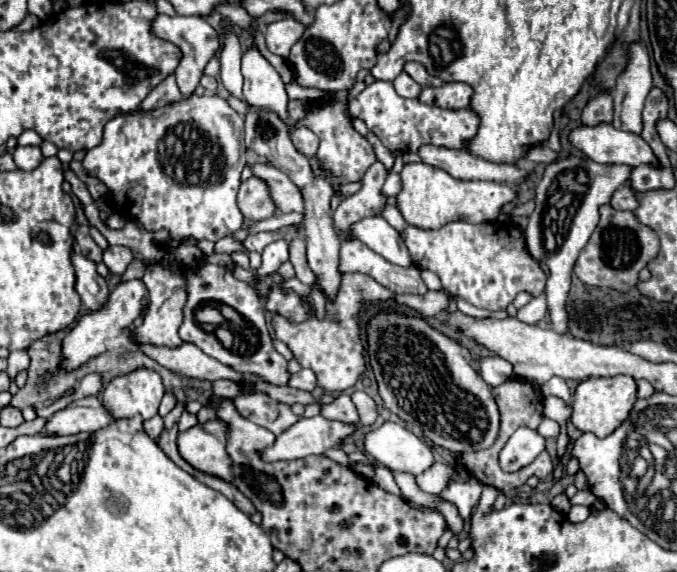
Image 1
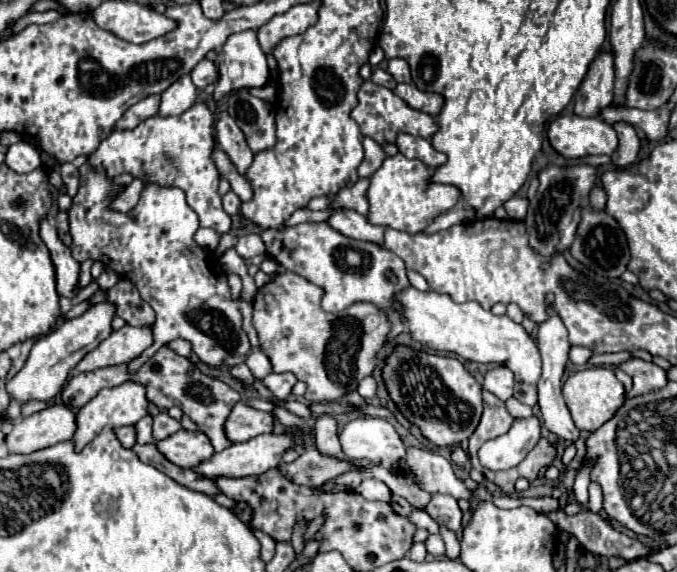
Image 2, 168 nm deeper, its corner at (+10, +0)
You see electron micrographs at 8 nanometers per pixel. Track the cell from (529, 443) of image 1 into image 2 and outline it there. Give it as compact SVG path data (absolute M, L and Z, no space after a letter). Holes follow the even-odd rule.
M536 416L514 420L512 428L478 450L480 464L488 470L508 470L518 466L540 438L540 420Z

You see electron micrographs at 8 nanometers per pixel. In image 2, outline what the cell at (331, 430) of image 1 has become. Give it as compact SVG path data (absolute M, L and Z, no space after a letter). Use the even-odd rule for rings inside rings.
M262 434L256 436L248 442L240 442L240 444L232 444L226 450L212 454L208 460L202 460L198 466L194 466L192 470L208 480L218 480L222 476L228 478L244 478L244 476L260 476L272 468L276 468L282 462L282 454L286 448L294 446L294 438L288 434Z

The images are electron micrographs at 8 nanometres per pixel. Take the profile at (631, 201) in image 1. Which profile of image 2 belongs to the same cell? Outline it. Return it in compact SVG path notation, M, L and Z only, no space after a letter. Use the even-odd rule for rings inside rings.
M600 186L592 188L592 192L590 192L590 206L596 208L596 210L604 210L604 206L606 206L606 194L602 192Z

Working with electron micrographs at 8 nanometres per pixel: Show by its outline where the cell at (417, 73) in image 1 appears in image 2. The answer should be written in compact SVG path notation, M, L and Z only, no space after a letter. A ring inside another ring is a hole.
M392 58L390 62L388 62L388 72L392 74L392 78L396 80L396 82L412 82L412 78L410 78L410 68L408 68L408 62L404 60L404 58Z

